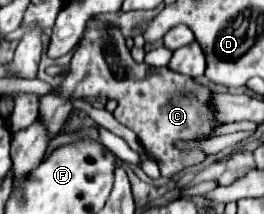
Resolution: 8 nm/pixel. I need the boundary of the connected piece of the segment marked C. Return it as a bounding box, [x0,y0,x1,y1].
[39,18,219,178]

